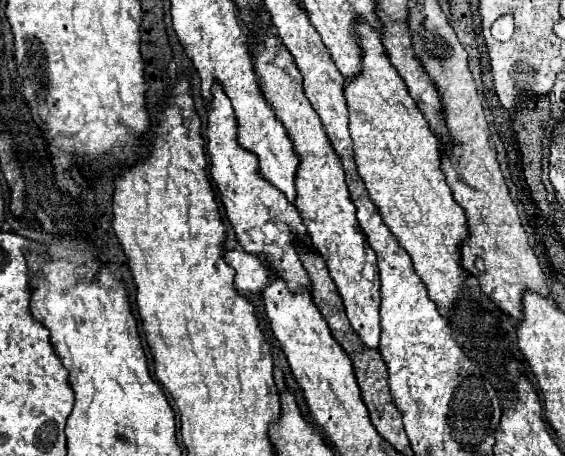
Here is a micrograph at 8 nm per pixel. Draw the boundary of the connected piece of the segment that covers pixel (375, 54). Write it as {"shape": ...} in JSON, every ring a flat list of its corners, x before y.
{"shape":[[360,22,354,36,362,50,360,72,348,78,344,96,350,112,350,134,358,174,366,184,370,200,380,210,384,224,410,254,416,274,428,288,440,314,450,320,452,306,464,284,460,268,460,240,466,238,466,216,452,198,440,170,440,146,424,114,408,94,396,68,390,64,378,32]]}

